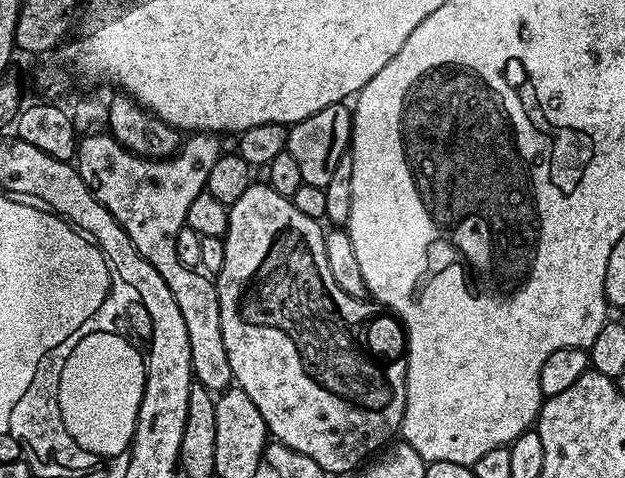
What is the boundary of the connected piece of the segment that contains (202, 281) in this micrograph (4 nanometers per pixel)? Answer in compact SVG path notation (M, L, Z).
M92 133L86 134L76 144L75 156L75 166L83 185L87 185L99 201L99 205L103 205L107 213L111 213L111 217L119 221L123 233L131 237L131 245L139 249L143 258L155 268L155 273L159 273L159 277L167 281L167 289L171 289L171 297L175 297L179 305L179 313L183 313L183 322L187 325L187 337L191 341L193 378L200 386L214 393L226 390L234 382L231 361L227 361L227 349L223 345L217 284L208 274L183 265L183 261L179 261L177 238L186 227L185 218L187 209L191 209L191 201L195 201L195 197L199 197L199 193L205 190L207 173L211 173L215 161L223 153L223 147L217 139L220 138L213 133L193 133L182 142L181 150L176 155L163 159L146 159L143 155L128 151L108 133Z

